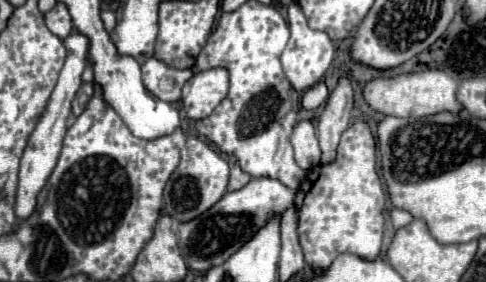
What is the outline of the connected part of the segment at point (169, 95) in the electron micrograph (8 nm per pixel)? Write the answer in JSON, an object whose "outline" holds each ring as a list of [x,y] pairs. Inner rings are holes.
{"outline":[[[150,58],[142,64],[142,80],[146,84],[146,90],[158,96],[164,102],[178,102],[182,86],[190,80],[194,72],[192,70],[178,70],[168,68],[164,62]]]}

